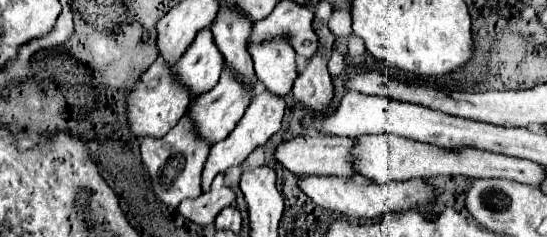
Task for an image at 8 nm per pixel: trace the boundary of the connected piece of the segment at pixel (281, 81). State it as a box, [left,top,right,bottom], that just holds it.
[249,38,297,96]

